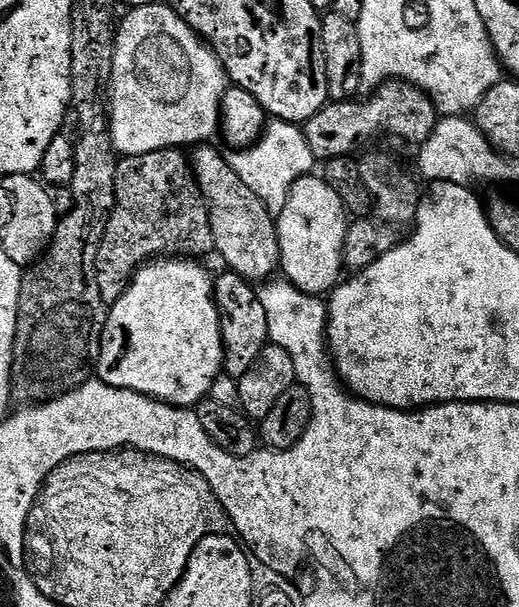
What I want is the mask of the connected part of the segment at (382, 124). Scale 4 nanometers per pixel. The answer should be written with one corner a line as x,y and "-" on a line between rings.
391,79
364,98
347,103
329,101
319,113
303,124
302,130
312,150
313,160
327,161
355,156
359,147
378,138
383,131
413,145
425,143
430,133
434,133
438,112
432,99
425,91
405,83
403,79

